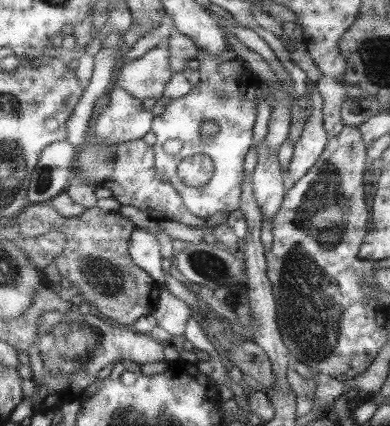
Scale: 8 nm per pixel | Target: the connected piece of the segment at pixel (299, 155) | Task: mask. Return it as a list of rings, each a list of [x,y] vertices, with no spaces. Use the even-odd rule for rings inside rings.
[[[313,87],[306,96],[305,103],[312,107],[312,111],[303,124],[299,139],[292,146],[292,156],[285,170],[285,175],[290,175],[290,178],[295,181],[302,178],[314,164],[328,138],[322,126],[321,96],[316,87]]]

